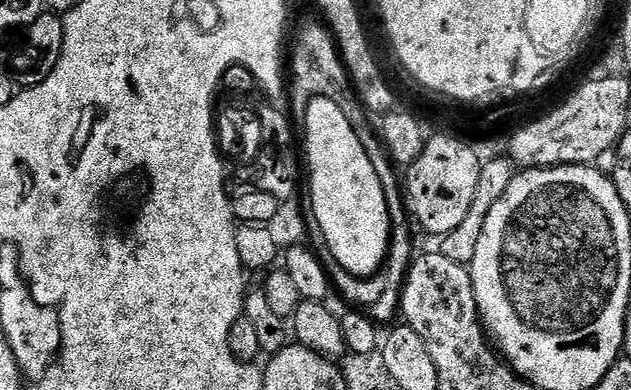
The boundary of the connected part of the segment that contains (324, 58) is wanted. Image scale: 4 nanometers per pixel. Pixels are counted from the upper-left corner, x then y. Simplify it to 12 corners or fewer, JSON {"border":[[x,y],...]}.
{"border":[[326,24],[305,26],[291,49],[295,101],[333,99],[381,179],[404,208],[400,178],[352,88]]}

